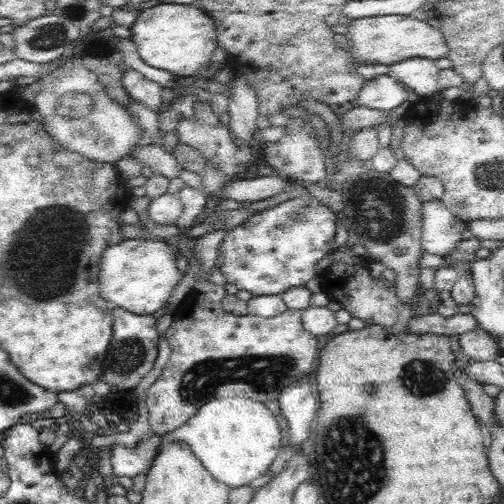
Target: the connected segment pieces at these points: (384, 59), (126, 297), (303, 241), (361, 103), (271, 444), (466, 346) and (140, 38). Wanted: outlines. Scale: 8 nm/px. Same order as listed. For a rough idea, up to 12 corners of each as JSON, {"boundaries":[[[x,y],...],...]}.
{"boundaries":[[[411,15],[351,20],[355,64],[447,57],[442,30]],[[127,239],[99,262],[100,296],[142,316],[184,276],[164,240]],[[310,193],[227,232],[216,269],[254,296],[314,279],[336,214]],[[380,75],[364,82],[356,107],[390,111],[408,88]],[[265,403],[203,404],[161,438],[217,482],[250,485],[281,447]],[[480,327],[460,335],[461,355],[495,361],[498,341]],[[158,4],[129,28],[140,58],[188,77],[210,64],[215,23]]]}

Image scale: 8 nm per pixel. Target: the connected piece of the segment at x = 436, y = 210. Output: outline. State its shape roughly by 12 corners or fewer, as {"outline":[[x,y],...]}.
{"outline":[[442,200],[422,206],[422,250],[452,264],[466,222]]}

